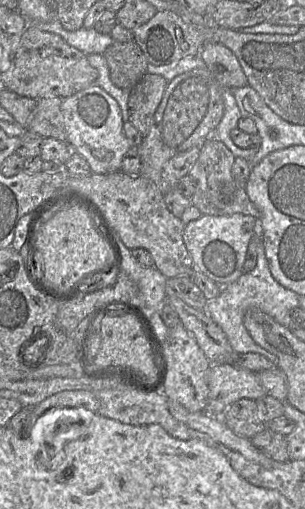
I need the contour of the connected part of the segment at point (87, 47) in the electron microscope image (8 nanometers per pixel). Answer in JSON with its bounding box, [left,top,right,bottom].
[29,18,114,56]

